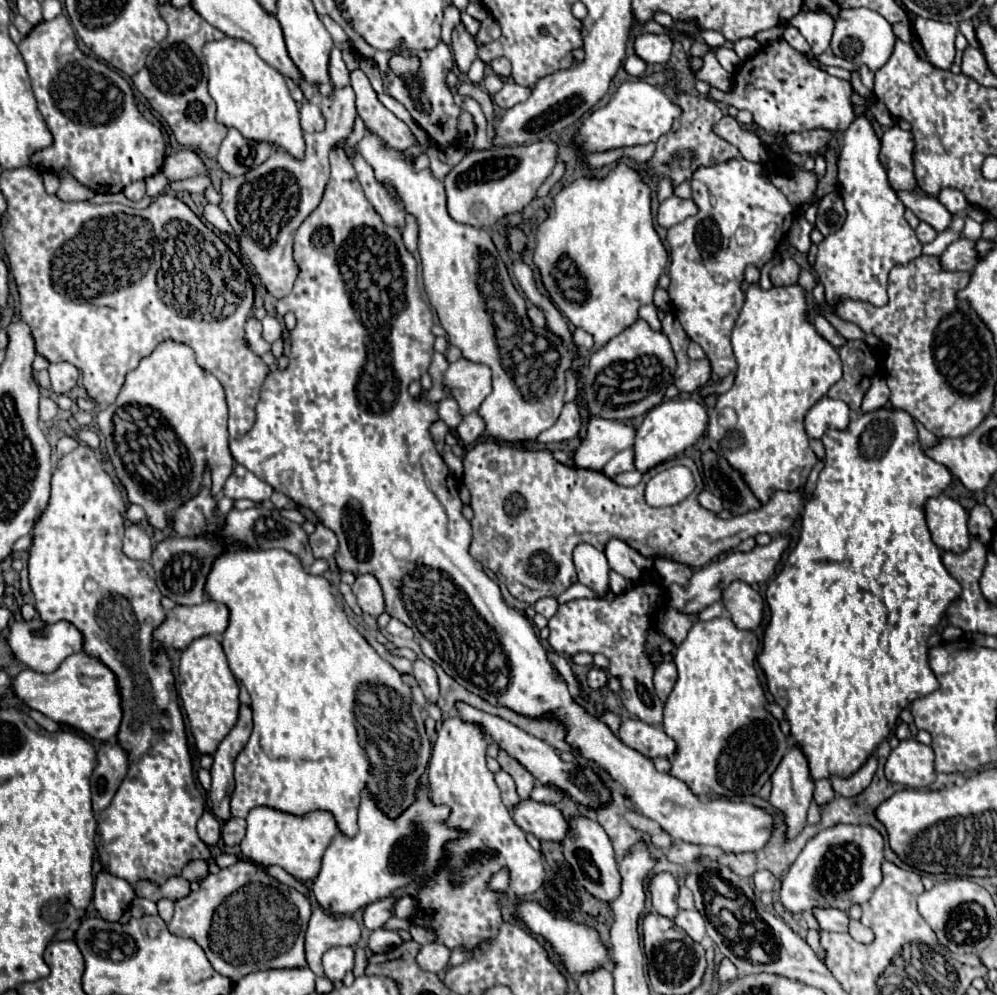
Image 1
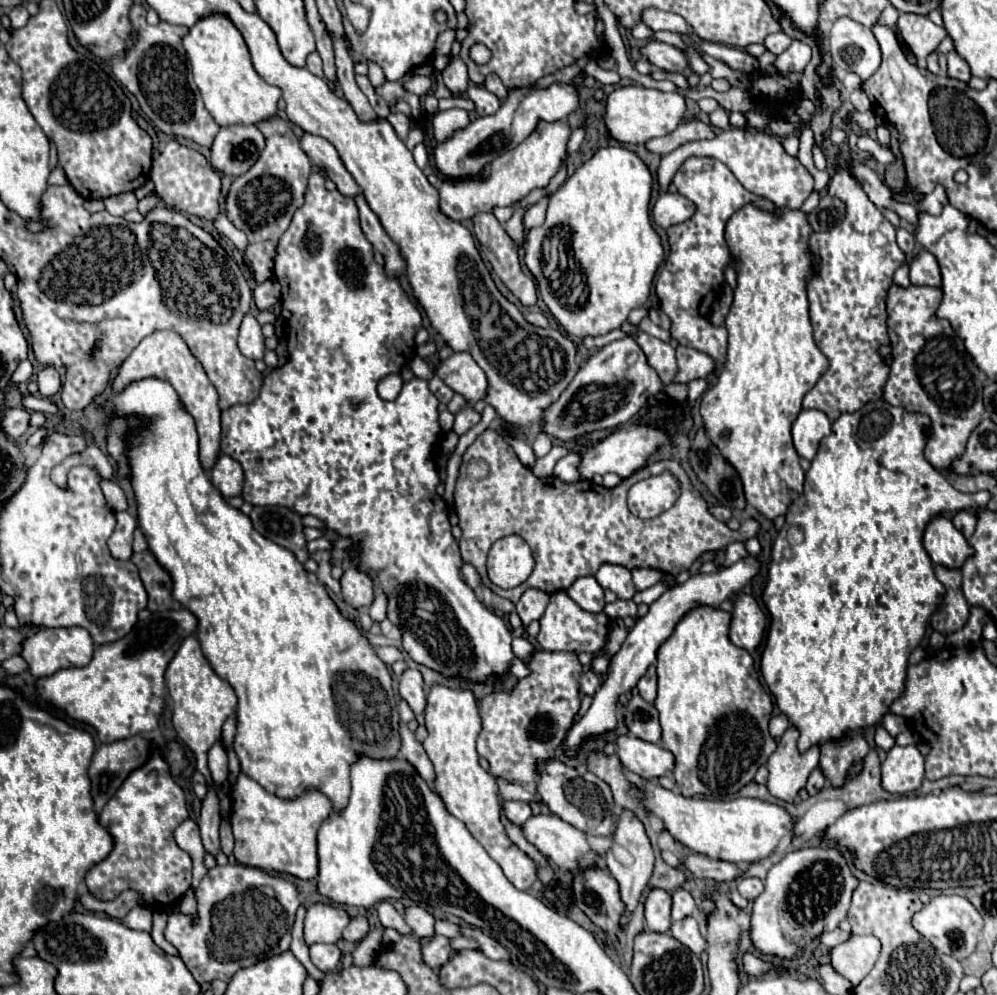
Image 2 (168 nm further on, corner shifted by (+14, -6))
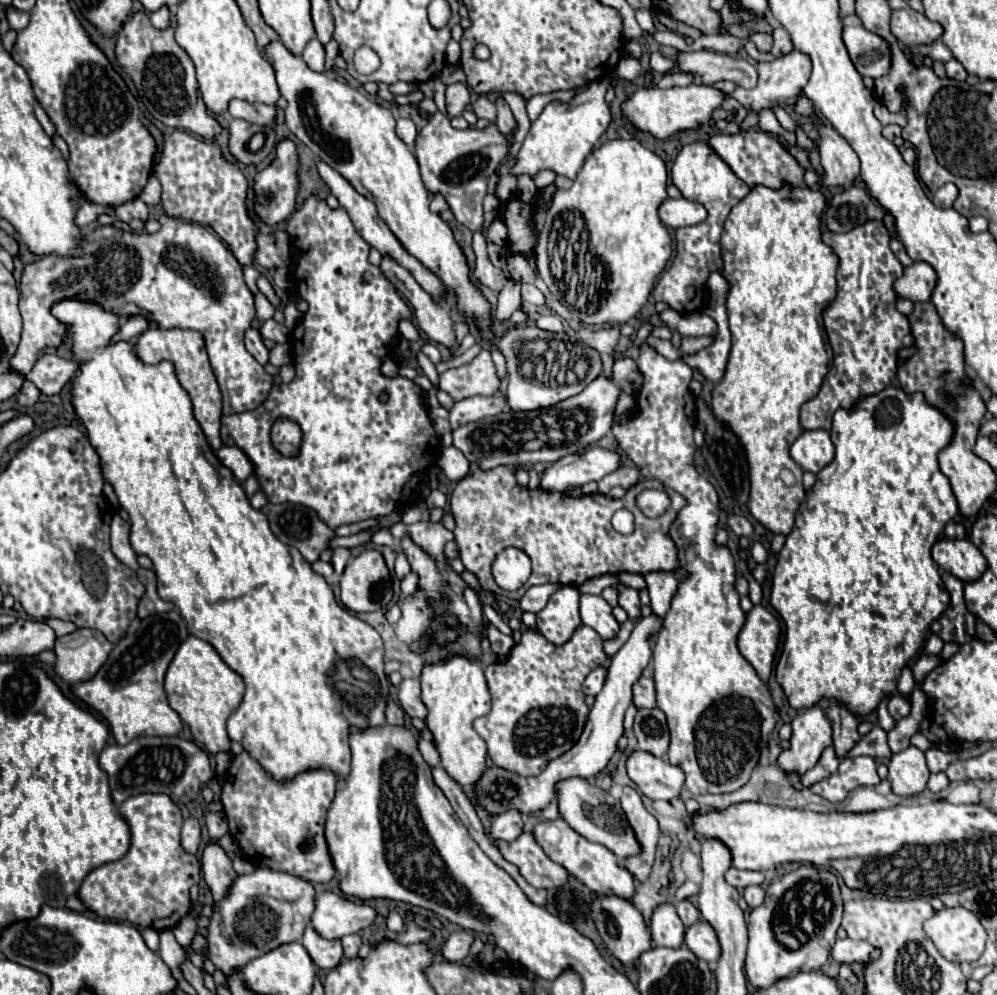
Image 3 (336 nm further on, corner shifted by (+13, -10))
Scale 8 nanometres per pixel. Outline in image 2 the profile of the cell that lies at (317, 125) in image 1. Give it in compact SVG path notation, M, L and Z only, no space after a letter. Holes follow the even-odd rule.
M303 132L299 142L301 142L303 152L311 158L311 162L315 162L317 166L321 166L327 172L327 176L337 184L337 190L341 194L351 198L361 192L357 182L353 182L353 176L345 170L341 158L337 156L337 150L333 148L331 142L327 142L321 136L309 134L309 132Z

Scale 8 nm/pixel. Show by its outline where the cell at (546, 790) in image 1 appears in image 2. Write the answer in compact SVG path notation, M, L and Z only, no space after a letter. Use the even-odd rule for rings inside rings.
M515 800L505 802L503 810L505 810L507 818L513 820L517 826L521 826L531 816L531 806L527 802L515 802Z

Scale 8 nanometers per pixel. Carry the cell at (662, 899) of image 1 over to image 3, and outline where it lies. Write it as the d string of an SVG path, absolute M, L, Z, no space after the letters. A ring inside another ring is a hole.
M658 906L652 916L652 940L656 946L668 946L668 948L680 948L684 944L684 932L686 926L678 918L678 912L674 906Z

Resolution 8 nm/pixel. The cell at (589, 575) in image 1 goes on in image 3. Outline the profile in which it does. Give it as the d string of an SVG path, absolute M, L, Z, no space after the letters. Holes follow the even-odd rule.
M582 594L580 596L580 618L582 618L582 624L594 628L602 640L616 638L620 630L620 624L612 616L612 608L602 596Z

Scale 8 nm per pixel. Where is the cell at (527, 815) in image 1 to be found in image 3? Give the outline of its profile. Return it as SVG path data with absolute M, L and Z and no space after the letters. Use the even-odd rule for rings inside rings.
M552 820L552 822L540 822L534 828L536 842L542 846L542 850L558 864L562 864L574 878L582 880L594 894L600 896L620 896L630 900L636 894L636 880L634 876L618 864L618 858L614 852L610 852L606 846L596 844L580 836L576 830L572 830L564 820ZM552 824L552 834L550 834Z

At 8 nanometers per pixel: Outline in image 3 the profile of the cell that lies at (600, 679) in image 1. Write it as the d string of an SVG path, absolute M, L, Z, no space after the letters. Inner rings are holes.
M604 666L594 668L594 670L586 676L586 680L584 680L584 694L596 696L596 694L602 690L604 682L606 682L606 668L604 668Z

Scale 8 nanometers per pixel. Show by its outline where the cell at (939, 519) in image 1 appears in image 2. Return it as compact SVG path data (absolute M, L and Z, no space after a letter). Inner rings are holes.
M935 516L927 524L923 534L923 546L931 556L933 564L949 568L961 568L965 558L973 554L965 536L945 516Z

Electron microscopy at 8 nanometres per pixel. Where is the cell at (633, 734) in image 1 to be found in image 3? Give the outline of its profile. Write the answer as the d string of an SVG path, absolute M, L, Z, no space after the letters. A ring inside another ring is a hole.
M636 750L628 762L628 776L636 782L640 792L650 800L672 802L682 794L684 772L670 762Z

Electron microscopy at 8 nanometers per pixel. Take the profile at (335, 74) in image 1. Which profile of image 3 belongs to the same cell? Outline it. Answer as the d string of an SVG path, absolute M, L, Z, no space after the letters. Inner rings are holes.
M312 38L312 40L306 44L306 48L304 48L304 52L302 52L302 58L306 60L306 64L308 64L312 70L316 70L316 72L322 72L322 70L324 70L326 52L324 52L324 46L320 44L318 38Z

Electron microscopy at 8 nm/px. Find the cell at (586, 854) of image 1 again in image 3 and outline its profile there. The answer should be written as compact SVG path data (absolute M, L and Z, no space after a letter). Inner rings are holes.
M594 896L592 908L590 908L590 918L594 920L606 948L624 964L624 966L634 966L636 960L640 958L642 952L652 948L652 938L650 930L644 924L642 914L632 906L632 902L618 898L618 896Z

